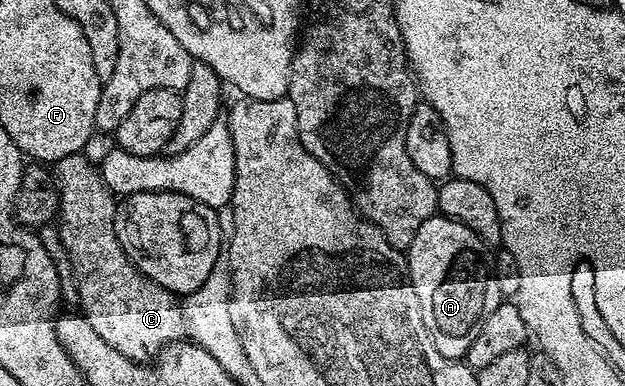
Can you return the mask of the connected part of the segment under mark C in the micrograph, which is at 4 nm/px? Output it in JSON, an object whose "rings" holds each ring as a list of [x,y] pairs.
{"rings":[[[79,153],[64,157],[56,165],[56,182],[58,185],[58,217],[56,226],[58,236],[70,258],[73,282],[78,282],[78,303],[81,314],[100,337],[114,349],[120,349],[124,357],[135,361],[150,361],[164,350],[169,343],[177,343],[183,338],[188,324],[179,300],[168,289],[156,285],[146,275],[141,275],[133,261],[124,253],[116,237],[114,213],[116,196],[104,185],[101,170],[86,160],[85,154]]]}

